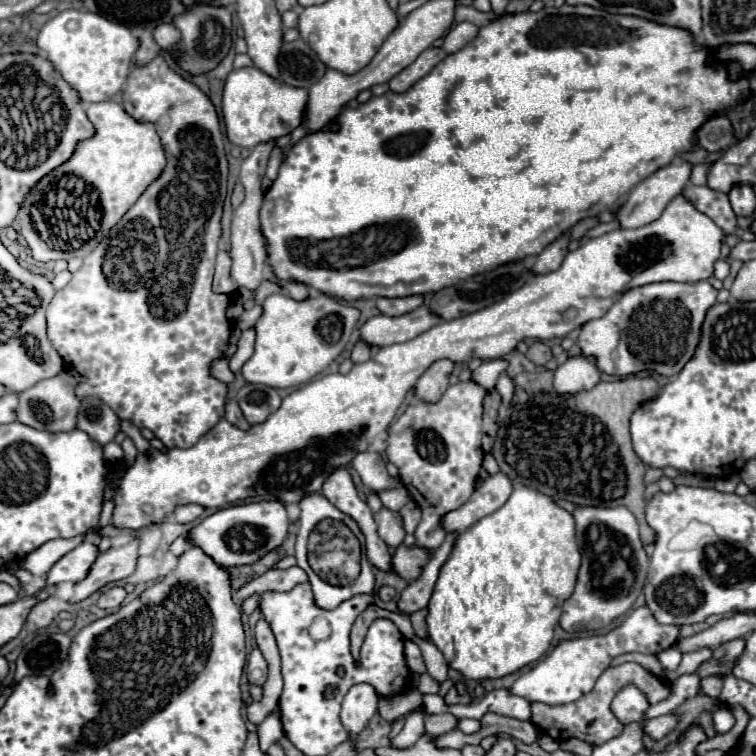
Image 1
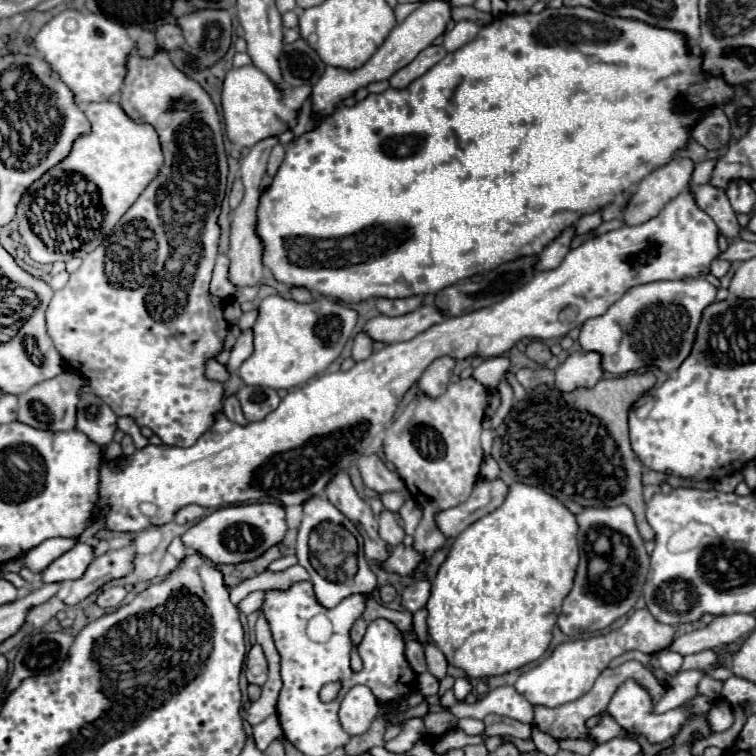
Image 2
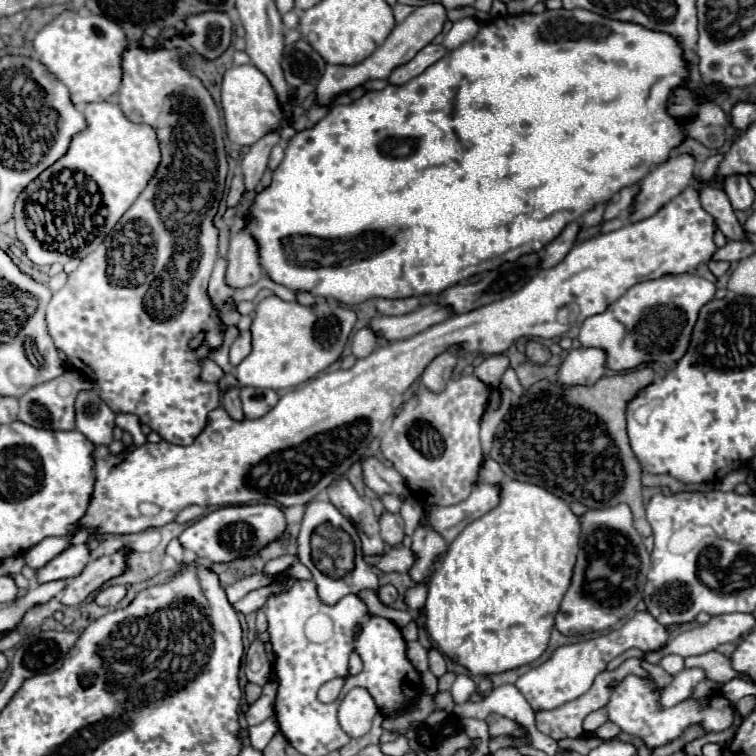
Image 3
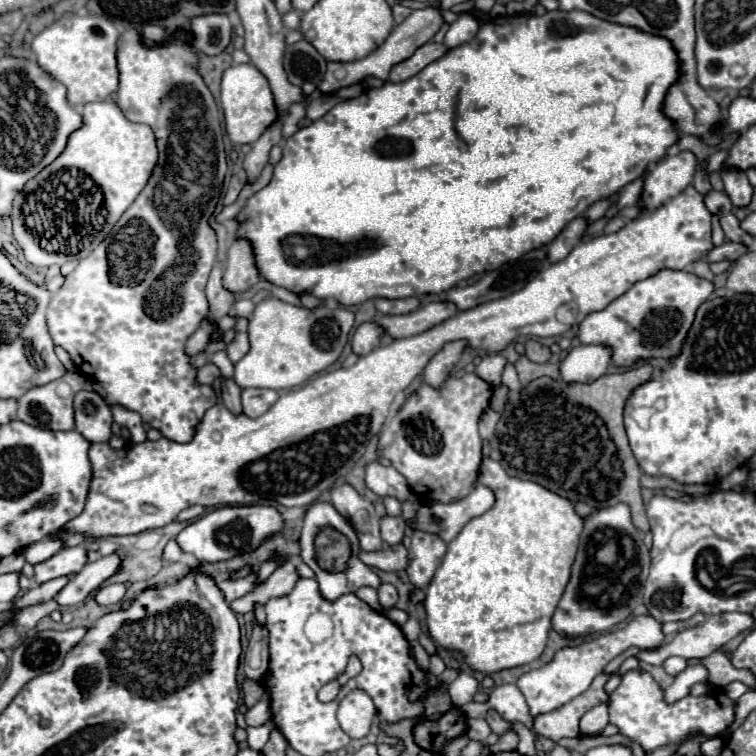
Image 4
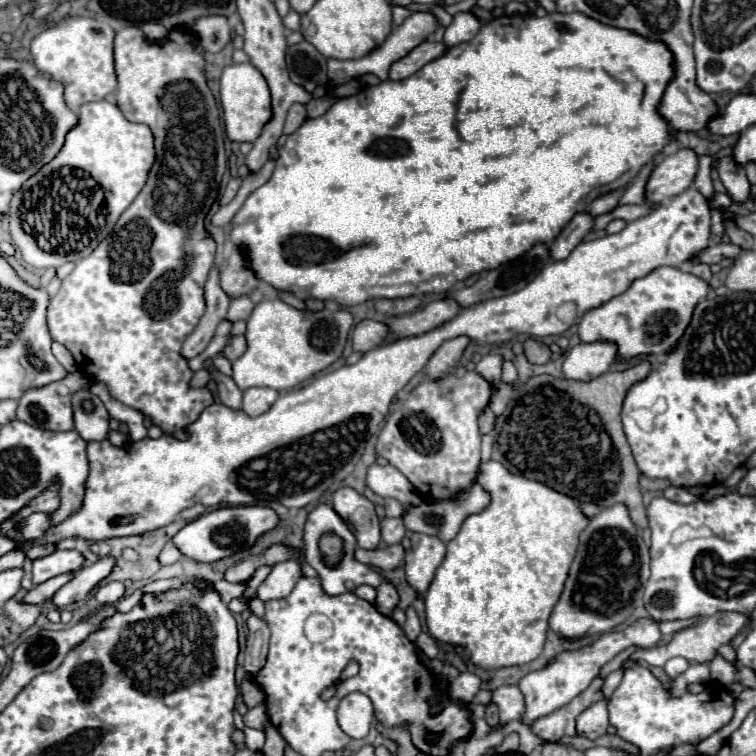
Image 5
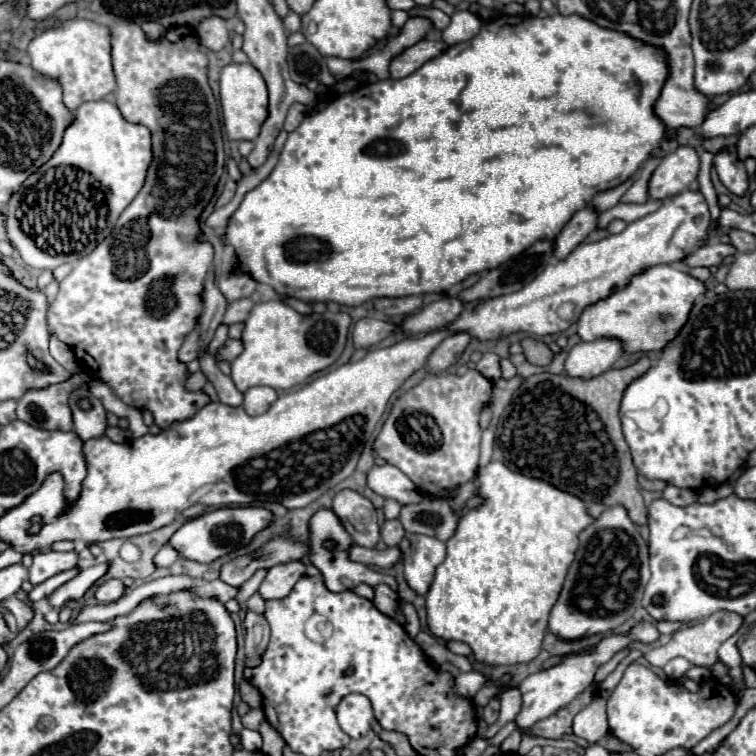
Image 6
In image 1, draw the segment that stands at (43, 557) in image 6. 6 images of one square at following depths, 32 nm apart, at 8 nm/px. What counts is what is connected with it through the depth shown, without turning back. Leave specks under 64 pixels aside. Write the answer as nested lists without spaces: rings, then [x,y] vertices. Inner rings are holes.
[[[82,542],[78,548],[62,556],[52,570],[48,572],[48,584],[60,584],[60,582],[80,582],[88,576],[92,564],[96,562],[100,550],[96,544]]]

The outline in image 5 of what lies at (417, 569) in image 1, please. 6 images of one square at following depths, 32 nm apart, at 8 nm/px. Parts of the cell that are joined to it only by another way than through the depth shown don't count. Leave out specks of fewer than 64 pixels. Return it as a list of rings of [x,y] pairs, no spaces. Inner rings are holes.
[[[400,544],[396,546],[388,546],[384,550],[356,550],[356,560],[360,560],[362,564],[380,568],[380,570],[394,570],[404,566],[404,548]]]

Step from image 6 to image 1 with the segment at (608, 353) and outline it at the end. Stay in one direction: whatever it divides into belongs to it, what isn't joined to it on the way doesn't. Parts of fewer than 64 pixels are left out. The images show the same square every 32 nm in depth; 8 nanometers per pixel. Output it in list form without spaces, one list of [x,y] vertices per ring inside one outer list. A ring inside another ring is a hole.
[[[578,356],[568,358],[554,372],[554,390],[558,394],[578,394],[582,390],[592,390],[600,382],[600,370],[592,358]]]

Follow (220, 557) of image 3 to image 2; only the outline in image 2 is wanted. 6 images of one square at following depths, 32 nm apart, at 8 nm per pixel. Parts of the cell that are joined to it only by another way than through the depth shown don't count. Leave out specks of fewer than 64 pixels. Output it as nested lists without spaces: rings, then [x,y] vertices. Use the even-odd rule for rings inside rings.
[[[272,502],[238,504],[238,506],[220,508],[210,516],[202,518],[182,536],[182,542],[188,548],[198,550],[214,564],[240,564],[240,562],[250,562],[262,556],[268,548],[280,544],[286,530],[288,530],[286,512],[282,504],[272,504]],[[246,524],[252,528],[246,528]]]

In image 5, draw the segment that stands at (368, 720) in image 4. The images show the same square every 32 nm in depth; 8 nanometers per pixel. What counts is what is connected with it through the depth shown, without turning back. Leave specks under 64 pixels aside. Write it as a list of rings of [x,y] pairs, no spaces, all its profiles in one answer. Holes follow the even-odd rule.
[[[352,692],[340,700],[338,724],[350,738],[364,738],[374,718],[372,700],[362,692]]]

